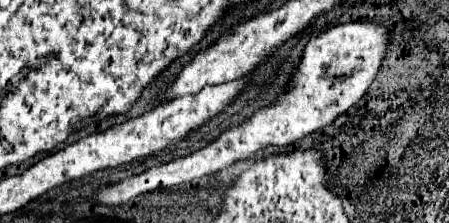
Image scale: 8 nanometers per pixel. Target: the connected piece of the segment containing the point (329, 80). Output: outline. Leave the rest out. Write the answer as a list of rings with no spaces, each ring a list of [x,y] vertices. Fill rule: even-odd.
[[[373,21],[337,25],[337,27],[321,33],[319,37],[313,37],[305,47],[301,65],[299,65],[289,89],[279,97],[279,101],[275,105],[257,111],[251,119],[247,119],[241,125],[239,131],[231,129],[231,131],[223,133],[217,141],[209,143],[205,149],[201,149],[197,153],[191,153],[189,157],[175,159],[161,167],[153,167],[141,175],[123,179],[117,185],[97,189],[95,199],[99,197],[99,201],[105,205],[111,205],[111,203],[119,205],[137,195],[155,191],[155,189],[173,187],[173,185],[179,185],[179,183],[185,183],[191,179],[219,173],[237,161],[245,161],[245,159],[253,157],[257,151],[261,151],[265,147],[295,145],[303,137],[331,125],[341,113],[345,113],[359,99],[363,99],[365,91],[369,89],[369,85],[377,77],[377,73],[385,61],[389,41],[391,41],[391,31]]]

